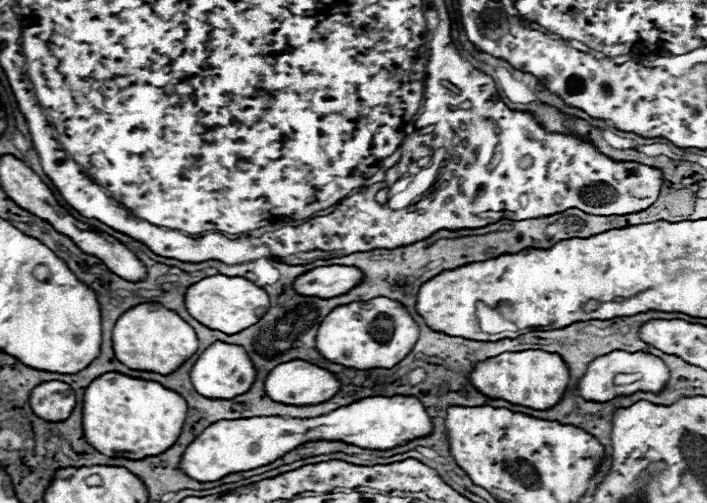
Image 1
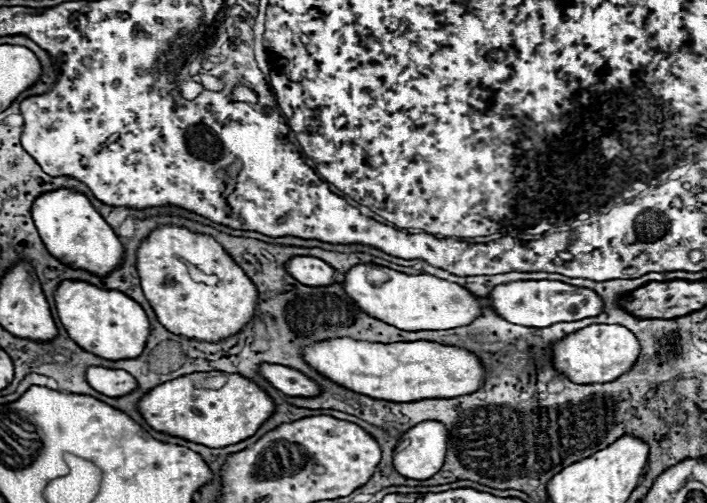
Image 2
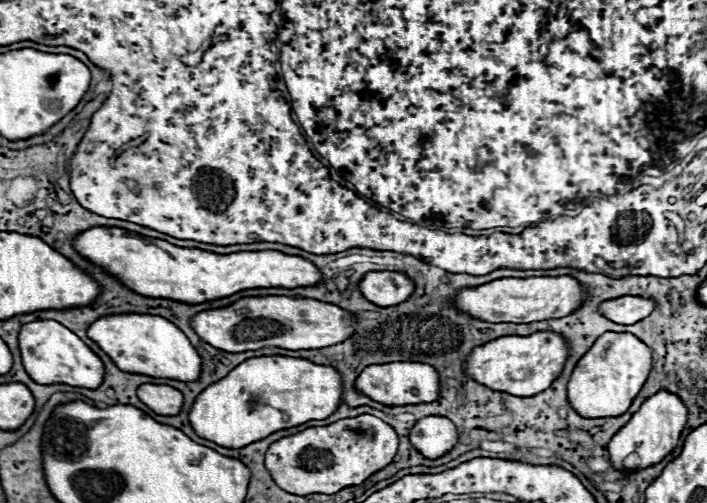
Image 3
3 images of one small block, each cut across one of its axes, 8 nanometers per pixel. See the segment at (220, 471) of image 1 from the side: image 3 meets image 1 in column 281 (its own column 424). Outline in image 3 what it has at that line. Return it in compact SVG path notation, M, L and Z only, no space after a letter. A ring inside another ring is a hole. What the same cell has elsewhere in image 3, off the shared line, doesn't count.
M426 416L414 424L408 438L424 458L436 460L456 446L458 432L452 420L444 416Z

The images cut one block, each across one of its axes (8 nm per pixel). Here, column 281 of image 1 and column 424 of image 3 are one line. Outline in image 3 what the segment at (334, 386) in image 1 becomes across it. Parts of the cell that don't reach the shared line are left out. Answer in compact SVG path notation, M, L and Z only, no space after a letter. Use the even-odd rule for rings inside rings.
M372 364L372 368L364 368L364 372L360 372L360 376L354 382L354 388L360 394L364 394L380 404L386 404L386 406L406 406L406 404L432 402L432 400L436 400L438 390L440 390L438 388L438 374L428 364Z

